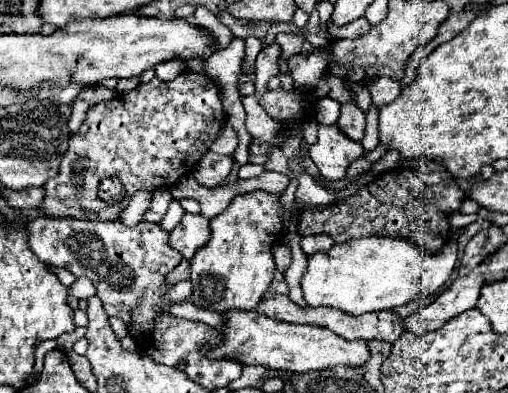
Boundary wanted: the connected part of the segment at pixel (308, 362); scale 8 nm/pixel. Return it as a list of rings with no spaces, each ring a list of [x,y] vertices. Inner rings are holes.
[[[231,310],[225,314],[225,318],[225,342],[219,348],[205,350],[205,354],[211,358],[235,358],[241,364],[259,364],[291,372],[327,370],[335,366],[363,366],[369,360],[369,346],[365,340],[345,340],[323,326],[291,324],[259,314],[257,310]]]

